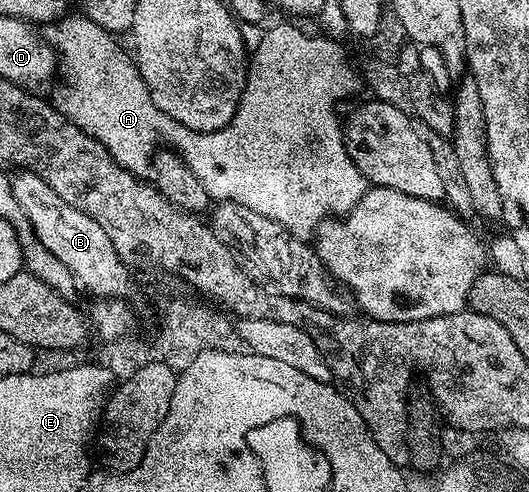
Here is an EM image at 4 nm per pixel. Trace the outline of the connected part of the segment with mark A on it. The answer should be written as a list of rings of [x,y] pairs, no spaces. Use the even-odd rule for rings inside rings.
[[[64,16],[59,20],[45,25],[42,30],[42,37],[49,47],[58,55],[58,70],[64,73],[64,82],[68,85],[68,91],[61,96],[58,101],[58,109],[61,114],[65,114],[68,119],[73,122],[78,128],[82,128],[82,132],[86,132],[94,140],[98,140],[105,148],[106,152],[110,152],[112,159],[118,163],[122,168],[126,168],[132,174],[137,176],[144,176],[149,173],[152,165],[154,155],[157,153],[158,147],[163,144],[165,147],[171,148],[175,153],[180,155],[180,159],[190,168],[190,172],[194,172],[194,176],[198,176],[198,181],[202,184],[202,188],[206,188],[209,199],[212,200],[227,200],[230,202],[237,202],[246,208],[250,208],[254,212],[258,212],[262,216],[266,216],[270,220],[274,220],[278,224],[282,224],[282,228],[290,231],[295,238],[302,238],[305,240],[311,239],[315,235],[321,222],[329,216],[343,216],[349,214],[354,208],[354,204],[358,204],[358,200],[362,200],[366,183],[362,172],[358,172],[358,168],[354,164],[354,160],[350,160],[350,156],[346,152],[346,144],[344,143],[344,127],[342,125],[342,118],[336,115],[336,105],[339,104],[343,98],[348,98],[356,89],[362,86],[361,79],[356,79],[356,70],[348,63],[348,58],[344,55],[344,50],[339,46],[339,41],[333,40],[331,37],[323,36],[324,38],[315,38],[312,34],[307,34],[304,30],[299,30],[296,26],[272,26],[260,38],[260,43],[256,46],[256,51],[251,51],[250,61],[248,63],[248,78],[244,82],[244,91],[240,93],[240,107],[236,110],[234,117],[228,121],[228,124],[221,130],[214,132],[194,132],[190,128],[186,128],[182,124],[178,124],[178,120],[174,120],[170,116],[166,116],[166,112],[162,112],[158,108],[158,104],[154,104],[154,100],[148,91],[148,85],[144,83],[144,77],[140,75],[140,69],[136,67],[133,59],[130,57],[129,51],[116,43],[117,35],[109,30],[103,30],[98,24],[94,24],[89,18],[83,16]],[[296,126],[312,126],[312,132],[318,130],[320,126],[320,138],[318,134],[312,134],[310,140],[314,144],[310,147],[306,146],[308,142],[308,134],[304,136],[304,144],[301,147],[294,147],[294,134],[292,130],[296,130]],[[322,140],[322,144],[326,144],[322,148],[328,148],[330,152],[338,152],[334,154],[334,158],[328,160],[321,160],[319,155],[322,148],[318,146],[318,142]]]

